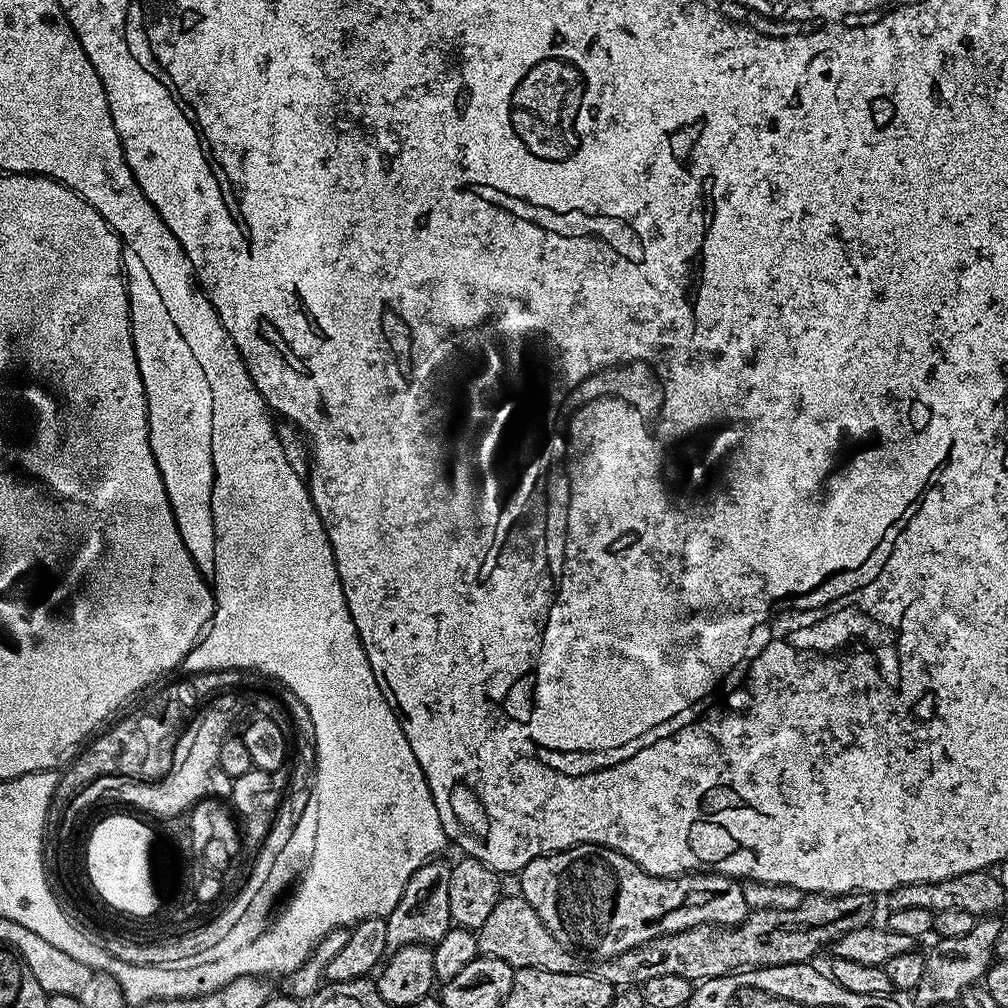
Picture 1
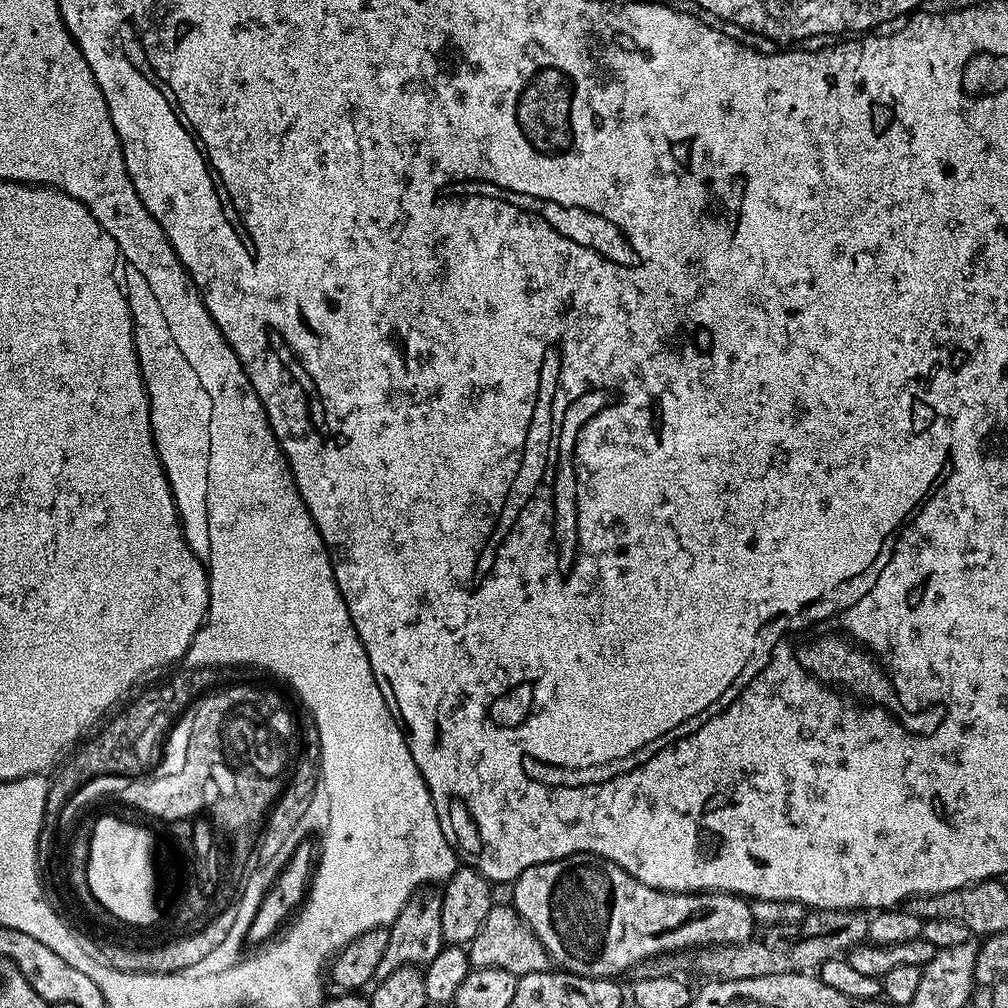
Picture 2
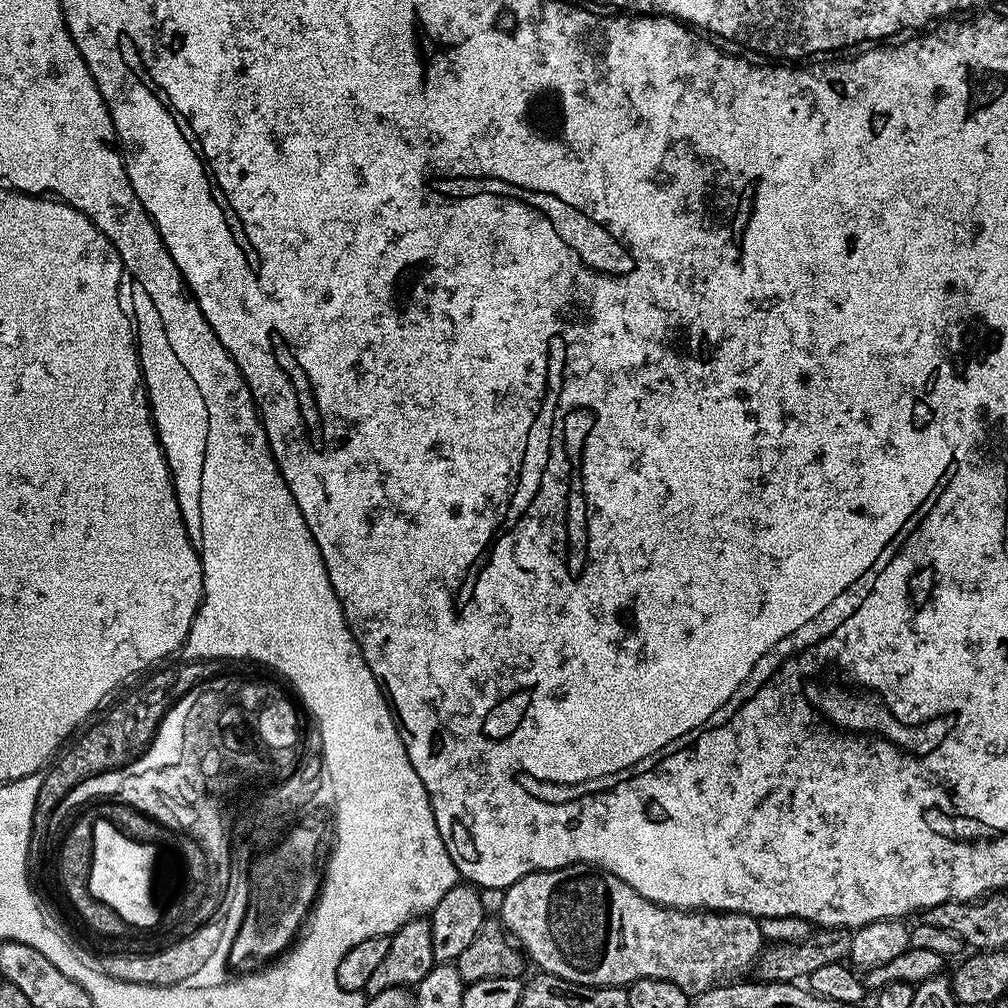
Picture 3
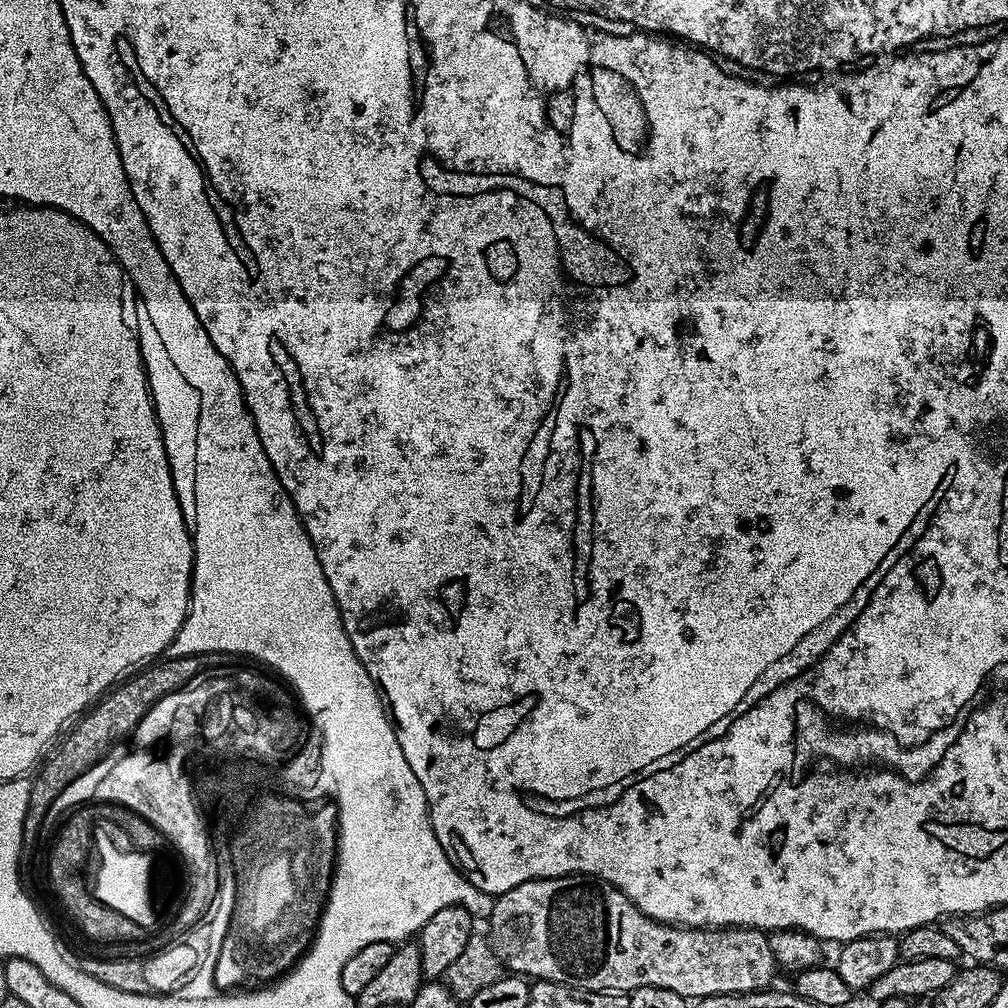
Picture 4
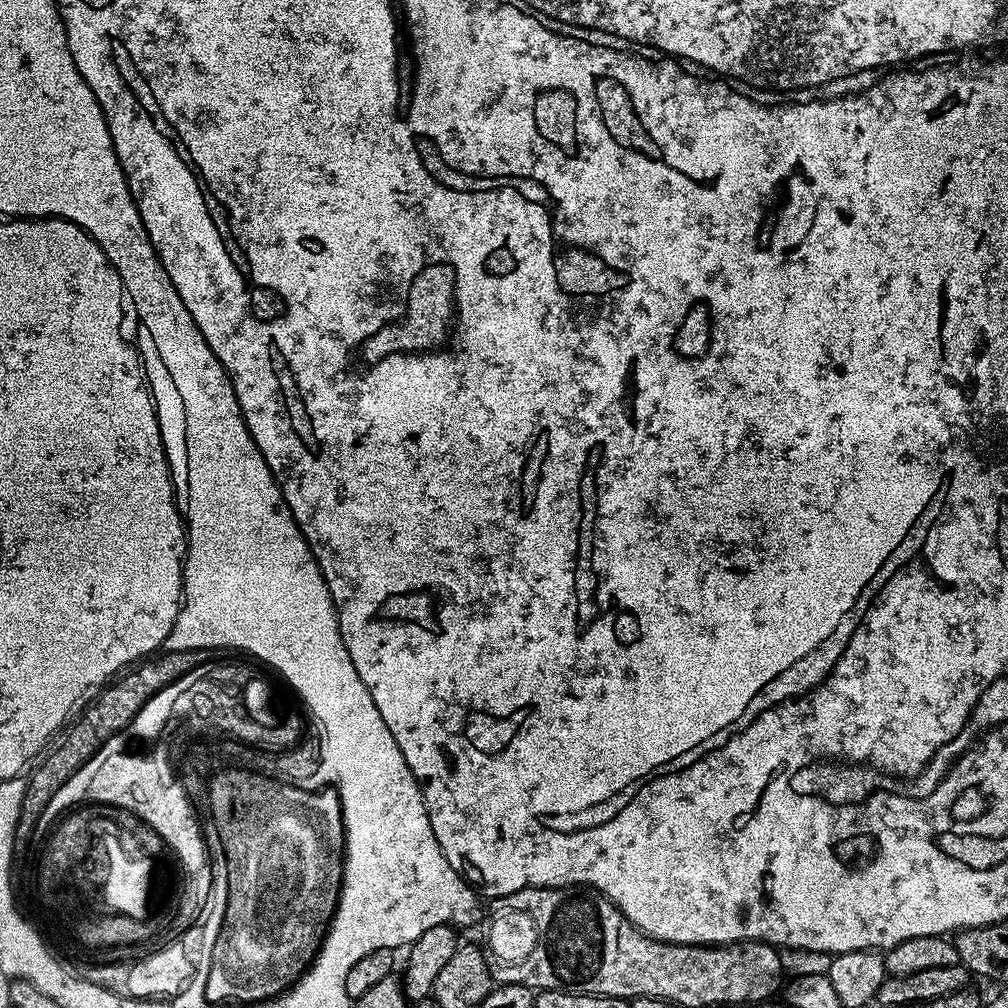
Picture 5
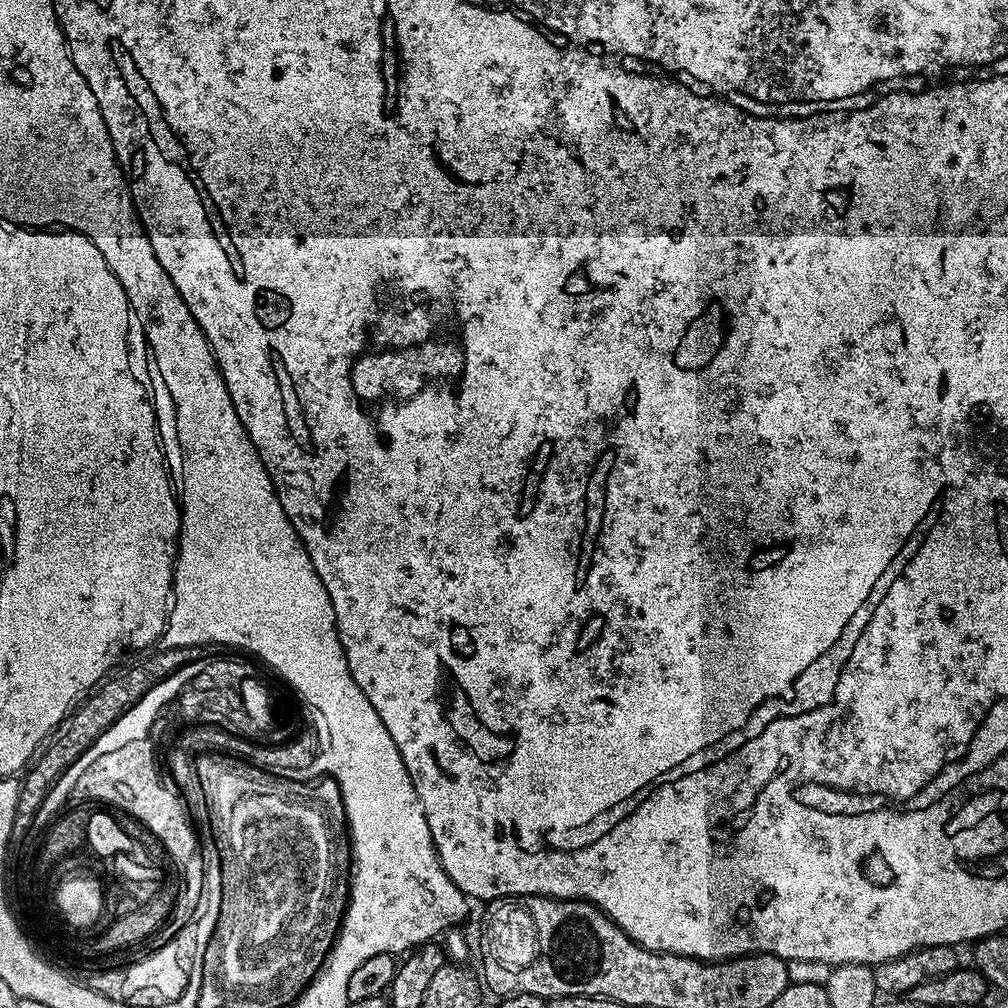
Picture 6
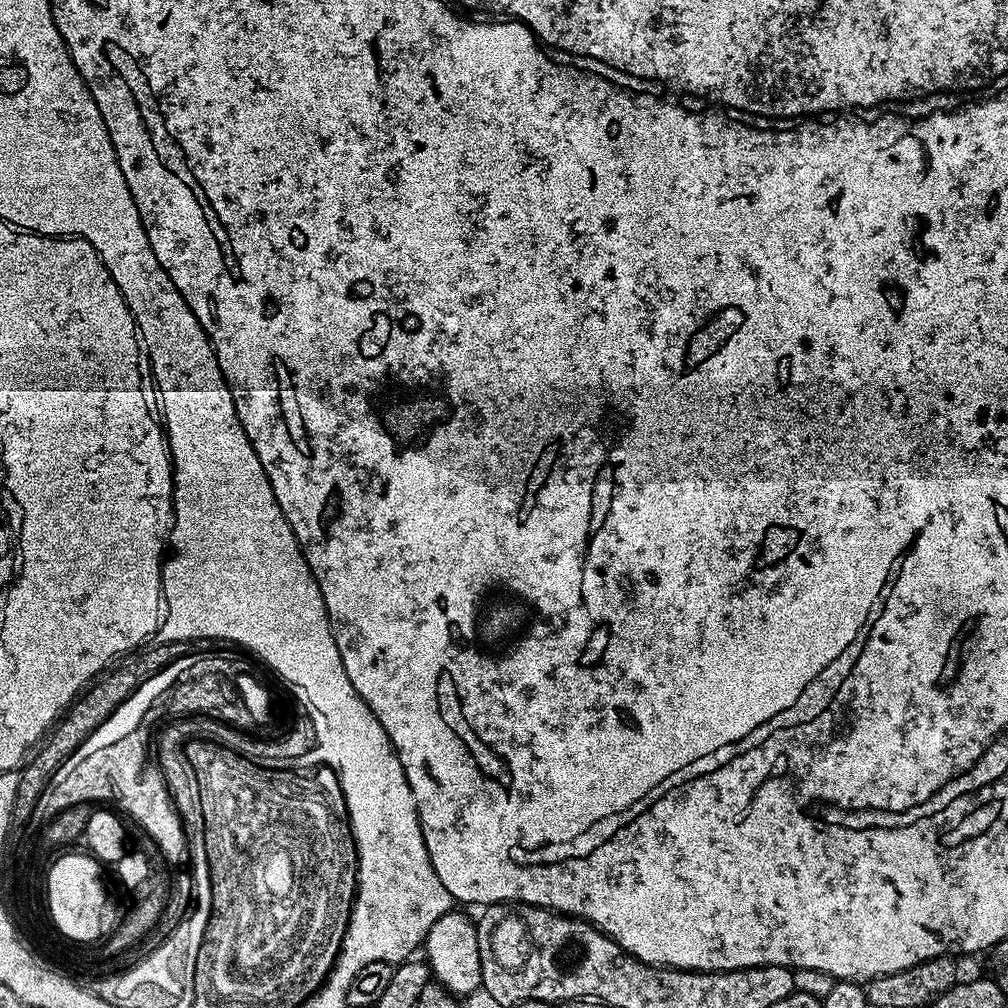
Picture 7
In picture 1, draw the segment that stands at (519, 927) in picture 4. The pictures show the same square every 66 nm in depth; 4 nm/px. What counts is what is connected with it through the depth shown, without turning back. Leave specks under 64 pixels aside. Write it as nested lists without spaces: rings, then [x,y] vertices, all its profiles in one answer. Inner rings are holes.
[[[579,844],[565,852],[552,852],[549,856],[534,858],[520,869],[518,879],[519,895],[532,907],[534,914],[538,914],[542,926],[546,926],[546,930],[563,948],[576,953],[585,961],[592,960],[591,962],[609,960],[634,946],[642,946],[642,942],[690,930],[694,926],[741,924],[749,913],[745,895],[742,894],[742,883],[733,880],[731,876],[720,876],[711,870],[675,878],[652,876],[630,858],[626,858],[624,852],[603,848],[601,844]]]

